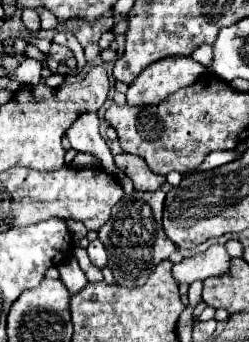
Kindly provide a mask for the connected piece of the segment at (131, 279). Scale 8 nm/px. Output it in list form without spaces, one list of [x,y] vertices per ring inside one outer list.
[[[162,190],[134,192],[130,196],[124,196],[114,206],[110,220],[98,232],[98,240],[102,240],[108,252],[108,268],[112,270],[118,286],[124,288],[142,286],[154,272],[154,268],[162,260],[168,260],[172,252],[176,252],[176,246],[166,238],[162,230],[162,206],[164,206]]]

